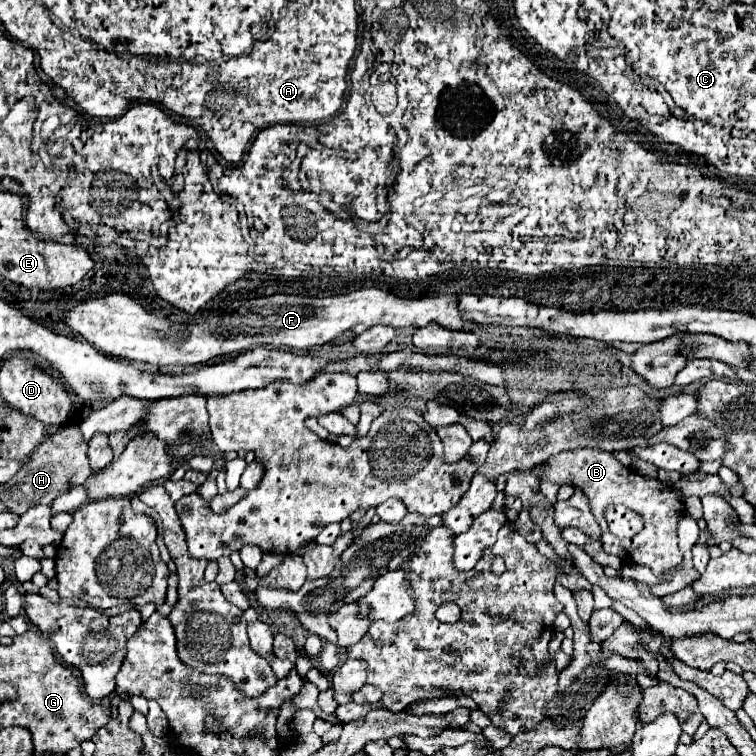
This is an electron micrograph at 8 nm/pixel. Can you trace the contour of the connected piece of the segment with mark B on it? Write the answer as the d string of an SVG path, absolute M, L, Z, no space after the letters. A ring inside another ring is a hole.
M582 448L560 452L548 460L550 470L544 478L560 484L574 482L574 488L580 488L590 498L592 514L598 518L602 528L602 544L606 554L618 556L622 562L642 564L654 570L654 574L662 574L682 562L682 552L678 548L678 522L684 516L684 502L674 488L666 488L658 478L646 478L632 468L622 466L610 452L598 448ZM610 504L624 504L626 508L642 514L644 530L634 538L616 538L608 530L608 522L604 518L604 510Z

